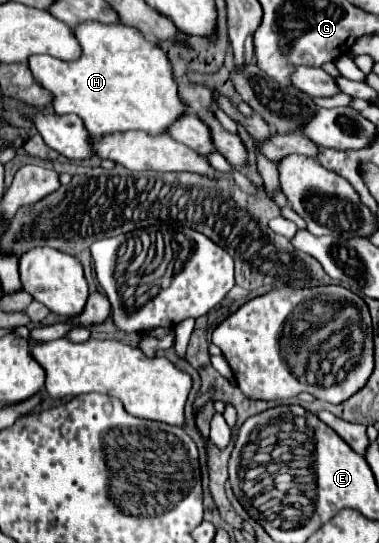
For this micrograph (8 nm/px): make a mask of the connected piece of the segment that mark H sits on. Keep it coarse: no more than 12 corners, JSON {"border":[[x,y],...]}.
{"border":[[118,23],[78,61],[28,59],[92,137],[164,135],[190,107],[166,53]]}

